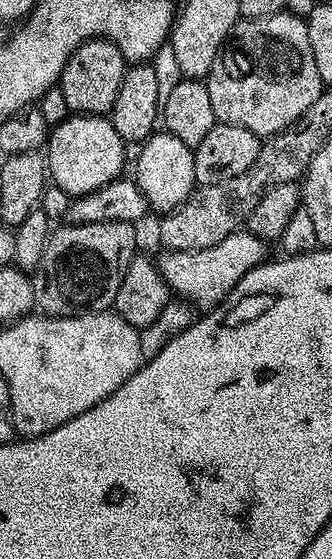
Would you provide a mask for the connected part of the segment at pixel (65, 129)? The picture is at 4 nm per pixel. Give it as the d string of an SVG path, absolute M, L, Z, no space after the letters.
M86 114L68 115L68 120L63 120L59 125L50 129L45 141L45 164L49 169L49 176L55 179L55 184L63 192L68 192L68 197L74 198L88 195L103 188L109 182L120 179L123 168L123 148L125 141L119 137L117 130L106 115L88 116Z

